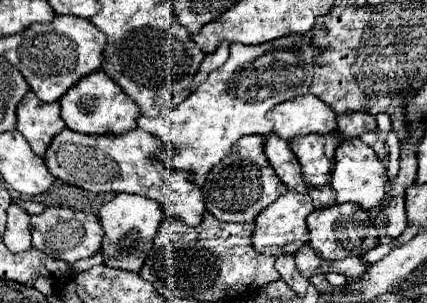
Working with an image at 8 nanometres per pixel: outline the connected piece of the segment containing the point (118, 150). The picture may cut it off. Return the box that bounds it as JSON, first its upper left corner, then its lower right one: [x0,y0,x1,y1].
[44,129,204,227]

